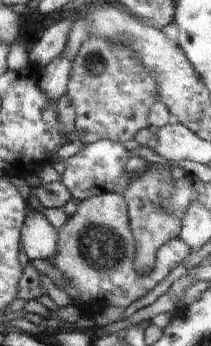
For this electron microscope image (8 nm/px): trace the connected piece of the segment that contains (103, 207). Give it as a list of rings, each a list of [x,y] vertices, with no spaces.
[[[107,192],[98,196],[81,200],[75,214],[58,230],[58,246],[55,257],[50,260],[56,265],[66,282],[59,288],[65,291],[77,304],[82,307],[97,306],[97,302],[103,301],[108,305],[127,306],[133,301],[143,297],[163,279],[167,279],[174,267],[183,264],[191,248],[179,237],[166,241],[157,253],[157,263],[148,272],[141,273],[136,270],[134,261],[136,258],[136,239],[130,228],[130,215],[125,198],[121,192]]]

